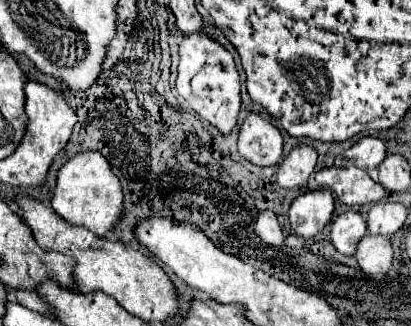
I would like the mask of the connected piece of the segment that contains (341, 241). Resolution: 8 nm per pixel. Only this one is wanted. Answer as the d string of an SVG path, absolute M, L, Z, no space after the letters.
M345 211L335 221L331 221L331 243L343 255L355 255L357 243L365 233L365 219L357 211Z

